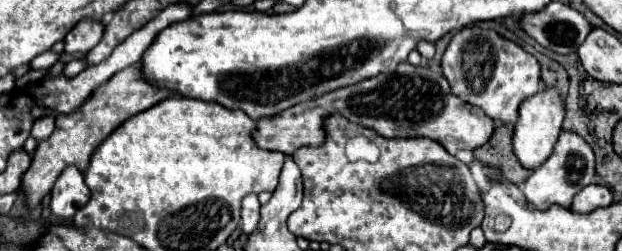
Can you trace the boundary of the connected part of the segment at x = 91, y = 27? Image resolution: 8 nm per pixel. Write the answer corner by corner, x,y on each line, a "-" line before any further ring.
80,21
80,25
76,25
72,33
68,33
68,37
64,39
64,51
66,53
86,53
88,49
98,45
102,33
104,33
104,23

